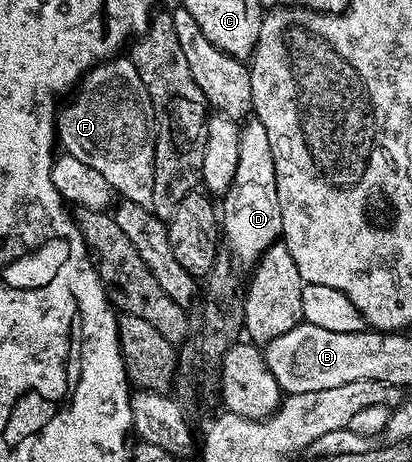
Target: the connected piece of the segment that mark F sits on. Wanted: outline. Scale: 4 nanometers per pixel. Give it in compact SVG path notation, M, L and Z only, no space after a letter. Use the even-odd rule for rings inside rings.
M116 55L95 65L79 82L71 99L57 113L57 139L62 152L105 175L122 200L150 209L157 128L155 108L130 56Z

